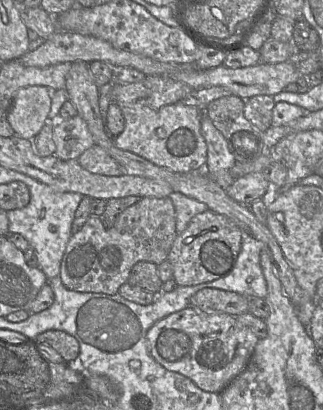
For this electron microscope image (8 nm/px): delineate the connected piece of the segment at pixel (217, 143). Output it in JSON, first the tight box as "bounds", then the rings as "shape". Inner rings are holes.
{"bounds":[201,112,236,179],"shape":[[[205,112],[201,119],[201,131],[207,144],[207,161],[204,171],[214,179],[214,175],[218,172],[230,171],[235,166],[236,160],[225,138]]]}

